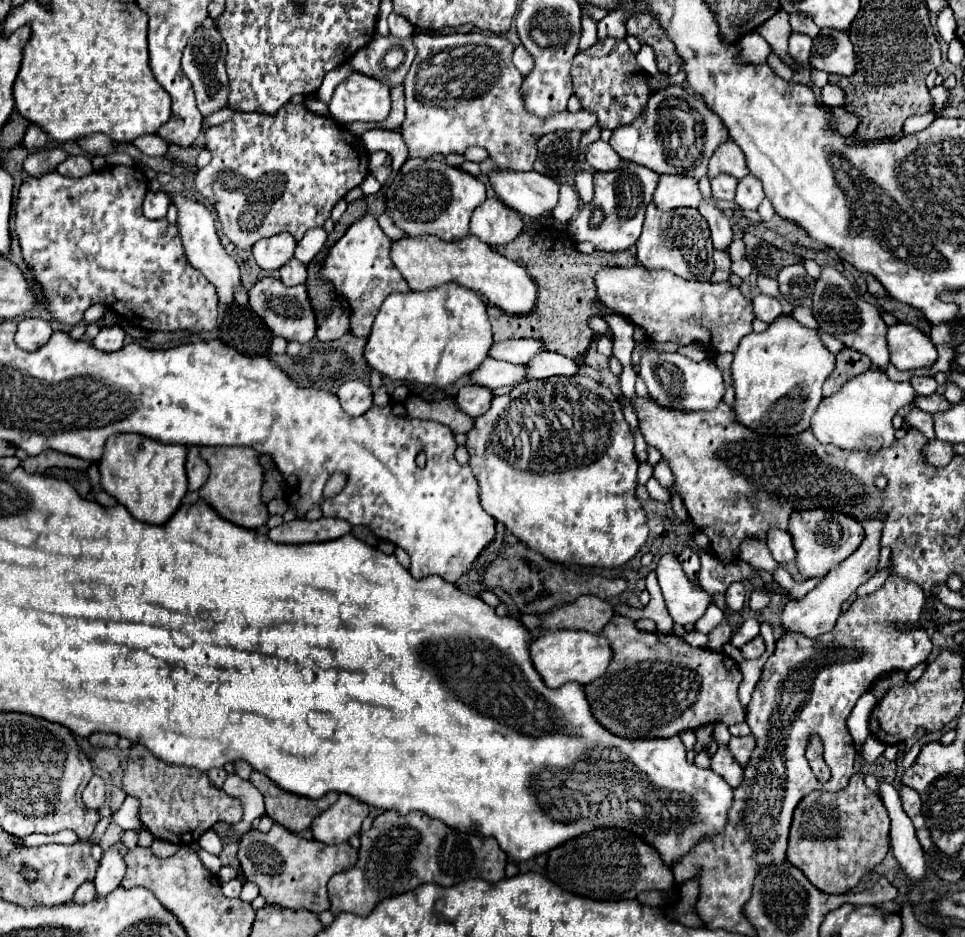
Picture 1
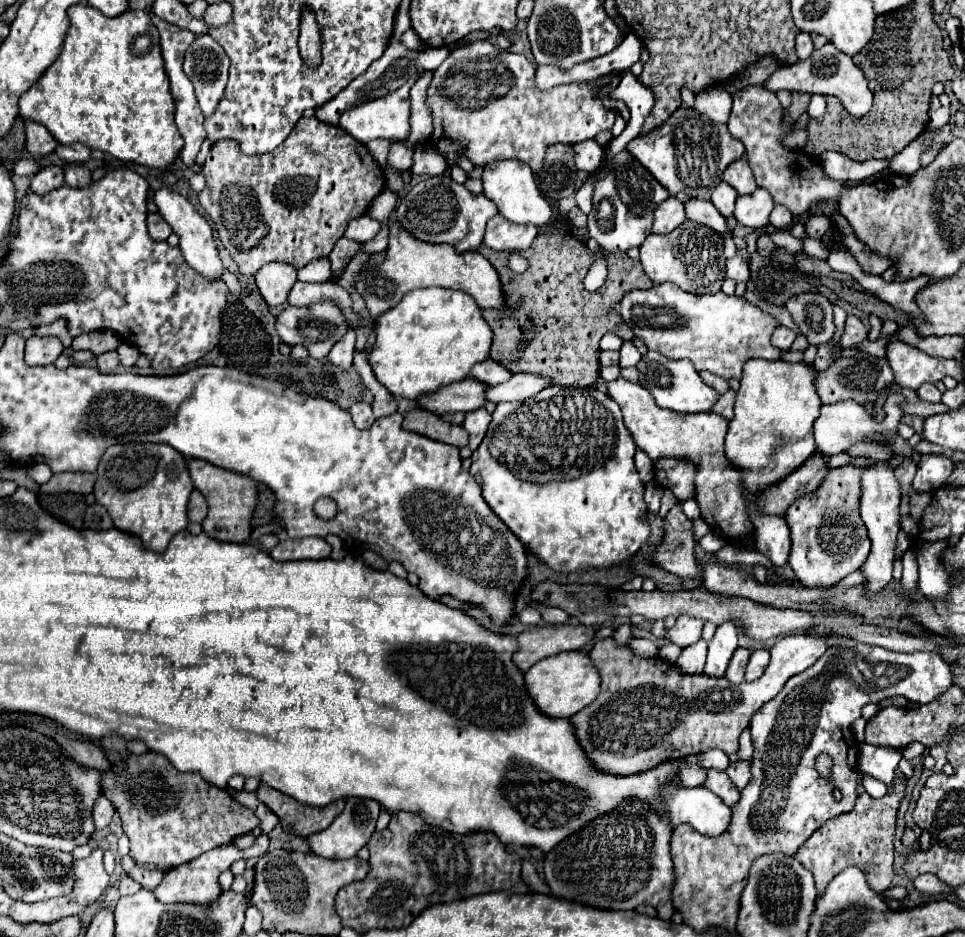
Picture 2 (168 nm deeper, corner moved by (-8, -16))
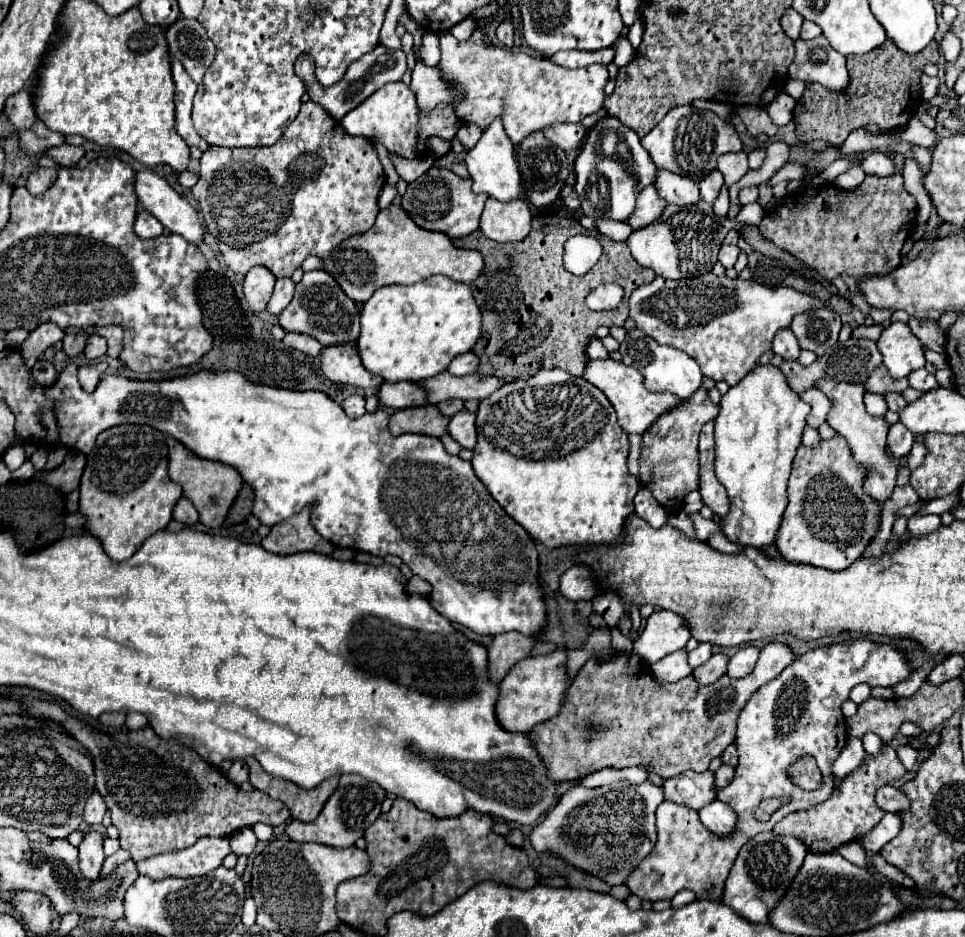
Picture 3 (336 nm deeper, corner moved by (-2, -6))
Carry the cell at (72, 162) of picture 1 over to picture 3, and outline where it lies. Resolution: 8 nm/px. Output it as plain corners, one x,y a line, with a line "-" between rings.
60,144
60,146
46,150
46,156
54,158
60,166
74,166
84,156
84,148
72,146
72,144

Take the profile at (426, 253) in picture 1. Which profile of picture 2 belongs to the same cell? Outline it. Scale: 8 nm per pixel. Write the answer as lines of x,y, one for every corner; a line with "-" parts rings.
398,224
390,228
390,242
388,242
388,252
384,262
370,270
360,272
356,278
358,278
356,290
366,302
372,324
378,324
380,314
394,308
404,298
404,294
408,294
414,288
426,288
426,286
462,290
470,294
482,310
504,308
504,304
508,302
504,290
500,288
500,276
496,268
492,268
492,264
480,252
458,254
450,244
438,244
438,246
424,244
412,238

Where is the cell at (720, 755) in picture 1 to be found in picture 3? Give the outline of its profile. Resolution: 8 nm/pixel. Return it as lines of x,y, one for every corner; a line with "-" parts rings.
682,772
674,778
664,780
664,796
674,804
700,810
702,806
716,800
716,786
712,772

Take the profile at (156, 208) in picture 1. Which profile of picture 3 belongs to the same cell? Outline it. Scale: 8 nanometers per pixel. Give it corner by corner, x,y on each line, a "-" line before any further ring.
140,212
136,216
136,222
134,222
134,230
136,230
136,236
142,238
142,240
148,240
148,238
156,238
162,234
164,226
150,214
150,212

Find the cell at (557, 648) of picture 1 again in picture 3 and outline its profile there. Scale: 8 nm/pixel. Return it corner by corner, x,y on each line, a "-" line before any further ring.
556,650
536,658
522,658
516,662
506,678
500,682
500,694
496,702
496,718
510,732
530,732
538,722
546,722
558,714
562,706
566,680
566,652

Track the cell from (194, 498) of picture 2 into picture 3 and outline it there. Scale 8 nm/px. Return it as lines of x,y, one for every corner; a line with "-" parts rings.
180,498
178,504
174,506
172,518
182,522
182,524
186,524
186,526
194,526
198,522
198,512
196,512
196,508
186,498

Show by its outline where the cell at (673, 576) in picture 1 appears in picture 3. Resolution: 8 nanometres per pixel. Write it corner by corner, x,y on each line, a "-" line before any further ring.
654,610
652,616
646,620
646,628
634,642
634,654
640,654
640,658
646,664
654,664
664,656
668,656
676,650
682,650
688,640
690,640
690,630
688,630
688,624
684,622
684,618
680,618
678,614
668,612
668,610

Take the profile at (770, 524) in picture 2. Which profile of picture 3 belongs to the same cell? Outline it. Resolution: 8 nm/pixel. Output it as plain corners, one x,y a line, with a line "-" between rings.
770,364
754,366
754,370
750,370
744,380
740,380
722,396
720,414
714,420
716,424
714,426
714,438
716,438
714,468
730,500
730,510
720,520
720,528
730,542
742,544
742,546
754,546
754,548
766,548
774,542
780,528
782,512
788,504
786,488
788,488
790,466
802,442
802,430
806,426
808,412
810,412
810,406
802,402
796,392
790,390
780,368

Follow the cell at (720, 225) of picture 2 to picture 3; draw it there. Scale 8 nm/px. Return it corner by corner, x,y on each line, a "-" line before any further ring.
658,168
652,184
666,202
672,202
678,206
684,206
684,204
690,206
690,204
696,204
698,200
702,200
698,184
694,180
690,180
682,174
674,174
670,170

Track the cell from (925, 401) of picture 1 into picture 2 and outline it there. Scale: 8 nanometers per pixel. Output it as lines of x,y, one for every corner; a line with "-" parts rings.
890,386
888,390
892,392
900,392
906,396
906,404
904,404
904,412
906,414
914,414
914,416
922,416
922,418
928,418
928,416
934,416
934,414
944,414
948,412
948,408
940,402
940,404
930,404
930,402
924,402
918,398
918,394
914,390
902,390
900,386

